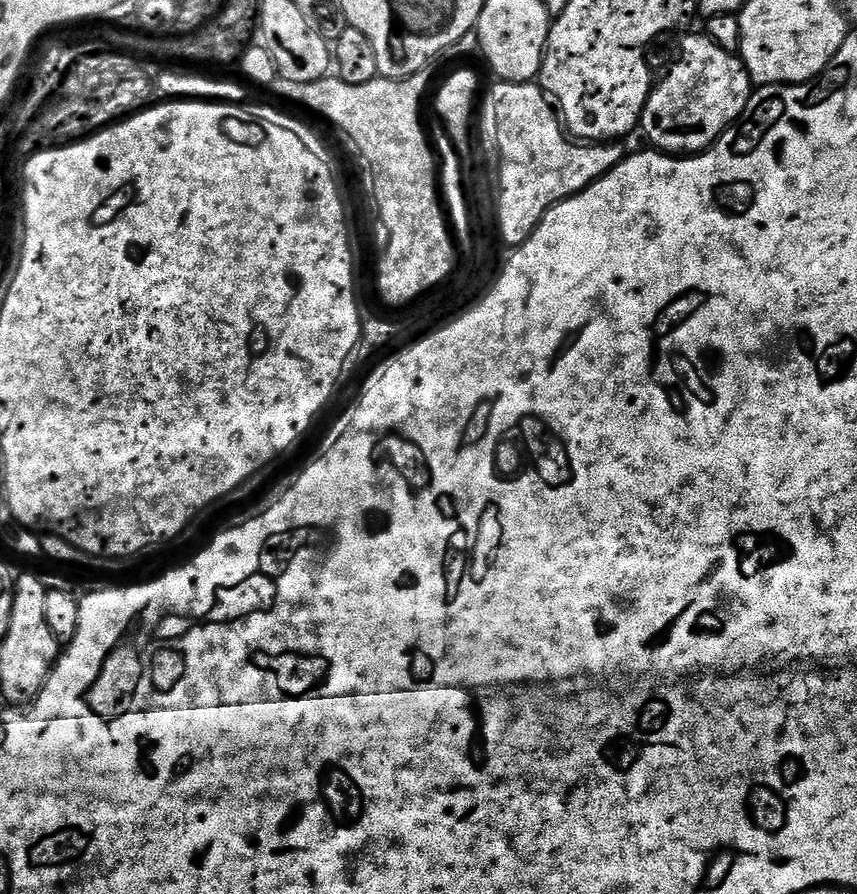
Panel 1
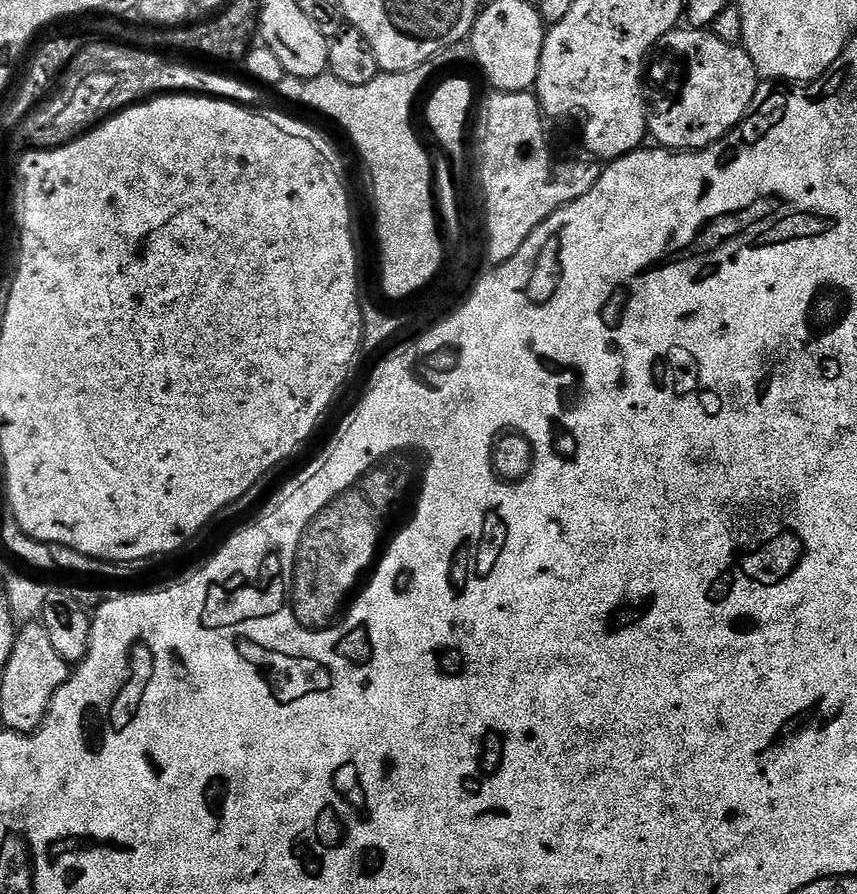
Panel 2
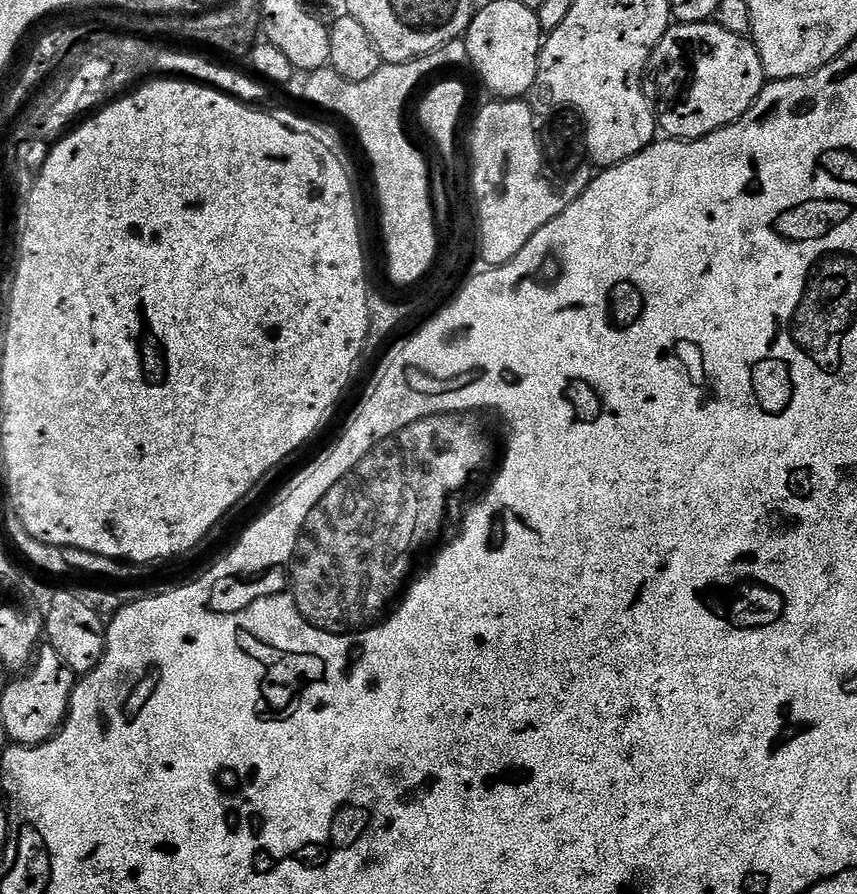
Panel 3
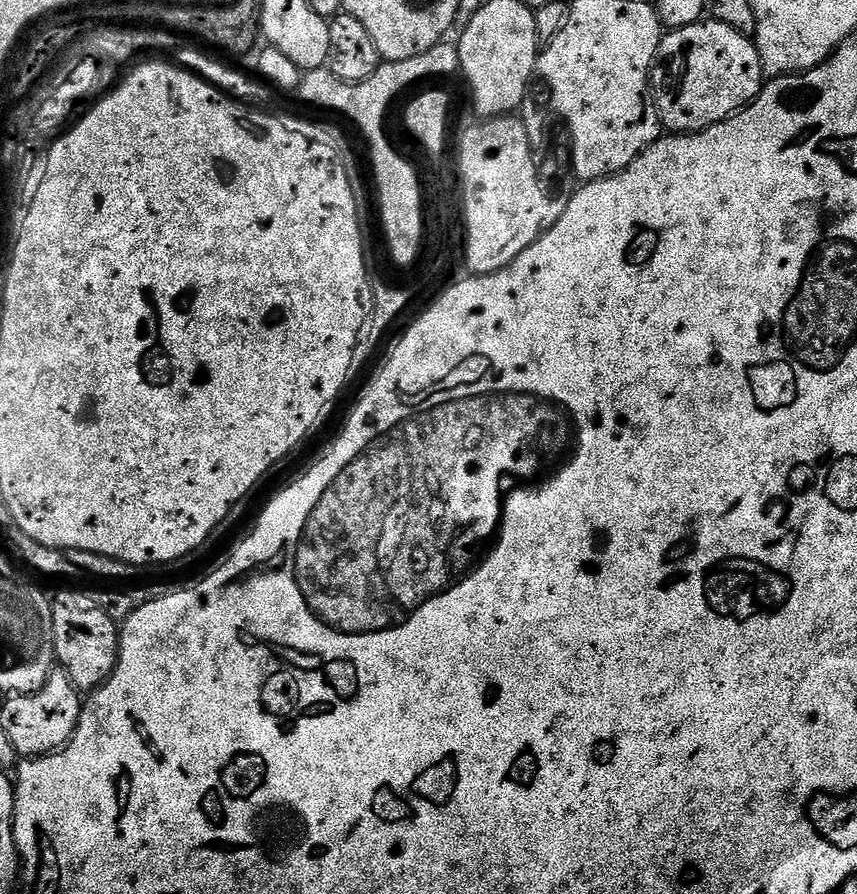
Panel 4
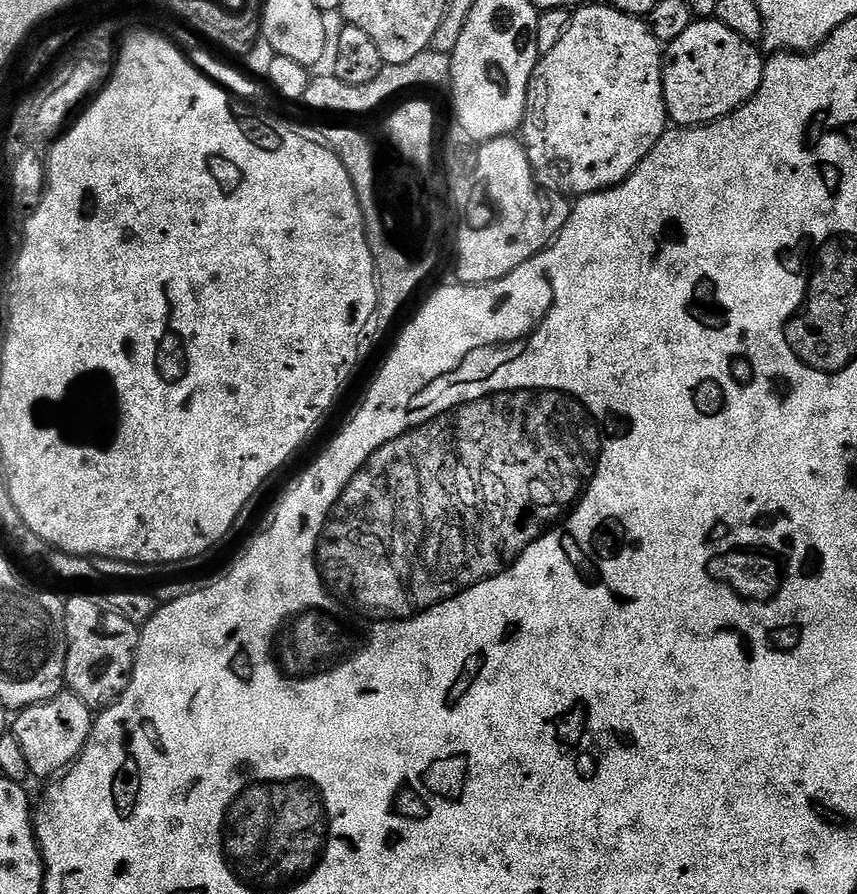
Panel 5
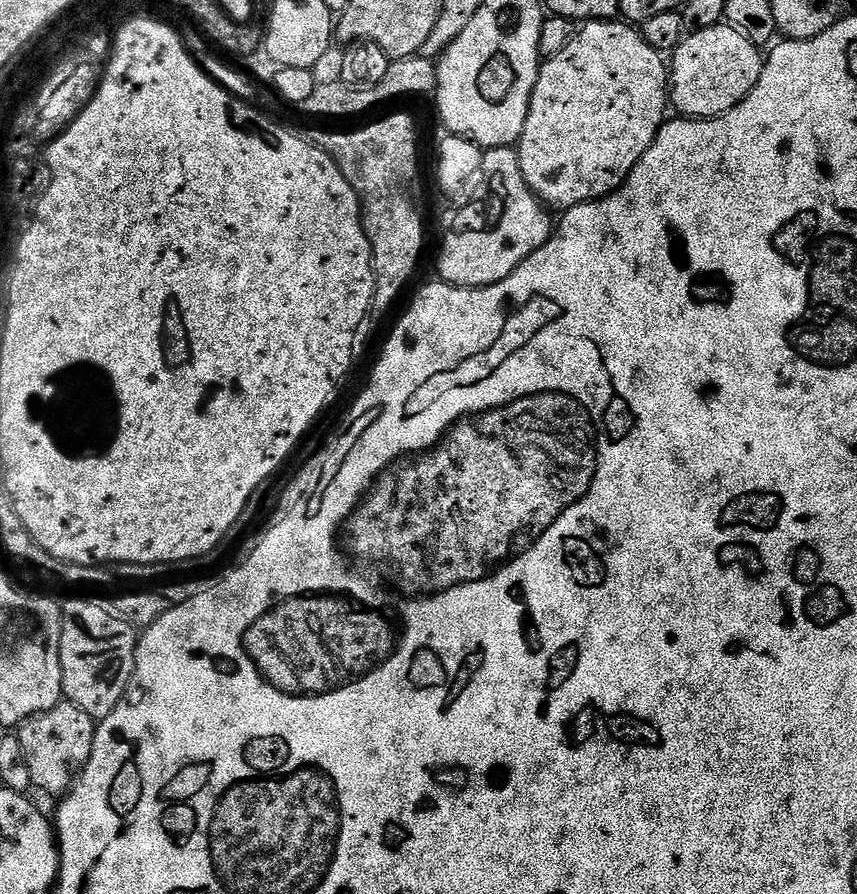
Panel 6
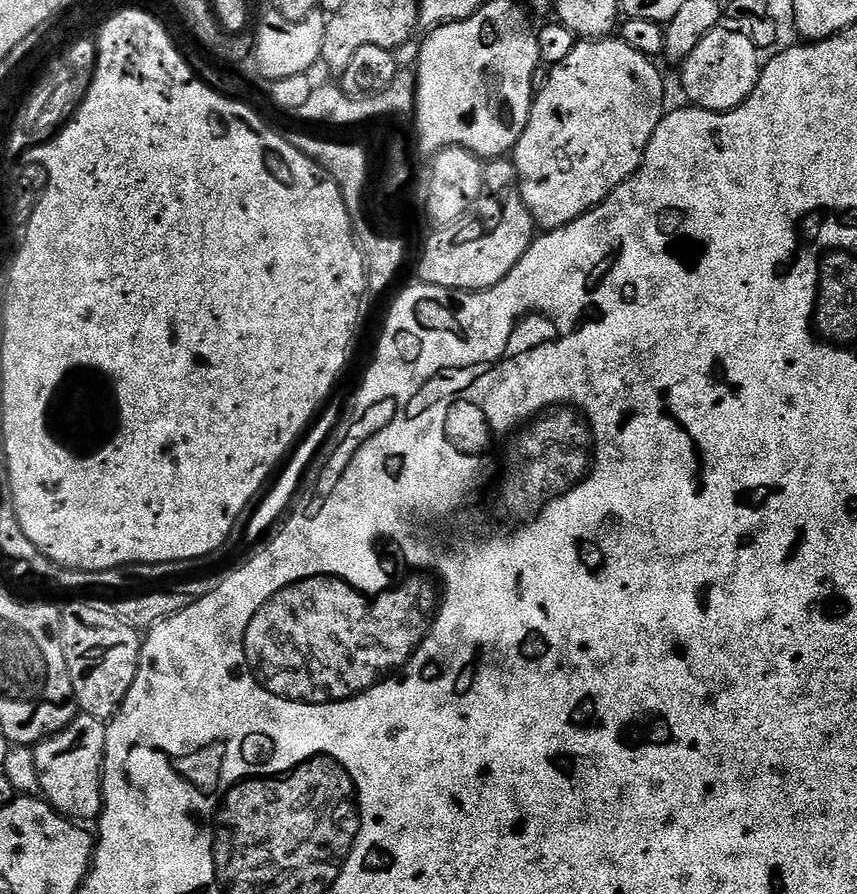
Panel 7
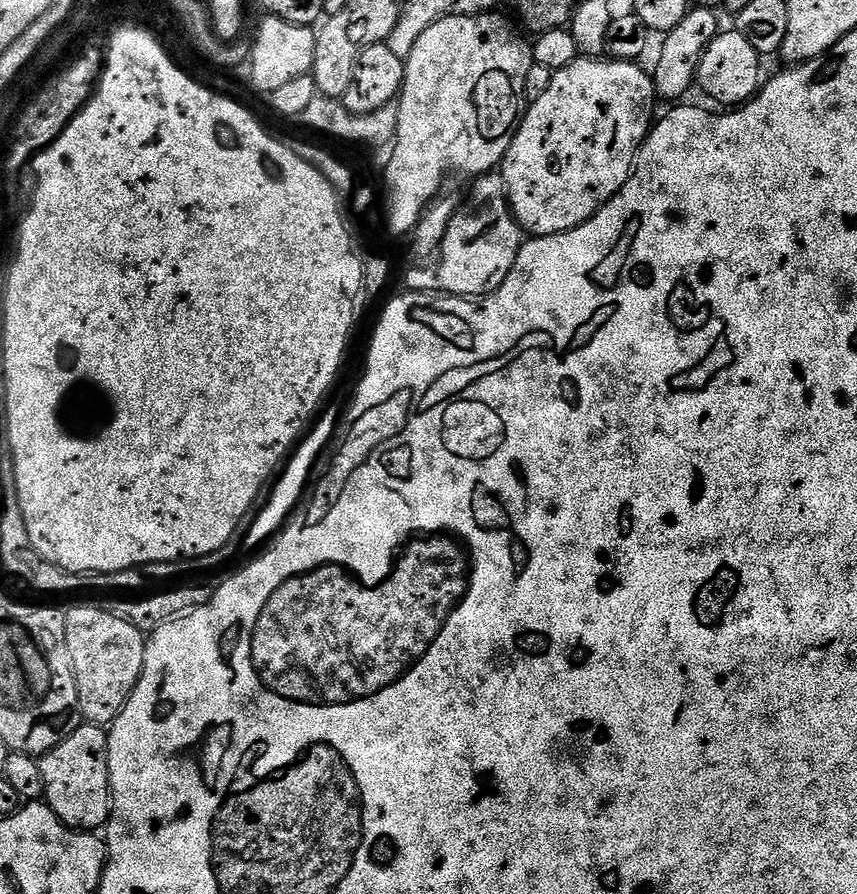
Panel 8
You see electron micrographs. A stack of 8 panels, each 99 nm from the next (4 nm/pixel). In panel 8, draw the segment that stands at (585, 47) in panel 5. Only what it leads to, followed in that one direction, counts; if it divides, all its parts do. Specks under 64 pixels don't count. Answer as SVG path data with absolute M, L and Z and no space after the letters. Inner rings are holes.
M577 58L570 66L566 66L561 72L555 73L551 77L552 81L549 82L548 89L529 108L527 105L516 132L512 135L510 146L504 155L502 177L512 216L529 237L553 236L554 234L562 234L563 232L569 232L578 226L582 226L582 222L589 220L604 203L610 198L614 198L614 194L618 194L618 190L622 190L622 186L631 178L632 169L636 167L636 156L640 152L640 148L644 145L644 139L647 138L654 123L652 111L655 110L656 104L658 105L656 83L652 81L652 77L647 71L643 72L639 68L640 66L639 63L630 60Z

